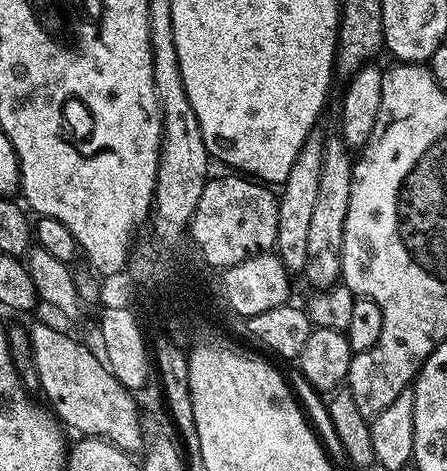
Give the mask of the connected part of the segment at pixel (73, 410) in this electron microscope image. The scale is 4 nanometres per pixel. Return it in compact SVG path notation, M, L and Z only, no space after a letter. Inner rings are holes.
M46 322L31 325L29 332L38 373L37 385L42 386L45 405L63 427L70 429L71 426L82 436L105 438L127 452L141 451L143 415L140 410L138 414L138 402L134 399L137 397L118 383L105 361L72 335L53 330Z

